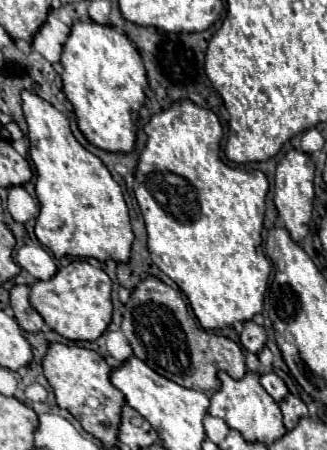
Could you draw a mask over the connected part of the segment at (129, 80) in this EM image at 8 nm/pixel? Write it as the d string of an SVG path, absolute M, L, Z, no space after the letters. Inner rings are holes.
M77 21L63 47L61 65L63 91L75 109L85 139L103 151L131 153L137 143L135 127L145 103L147 75L143 59L127 35L95 21Z

